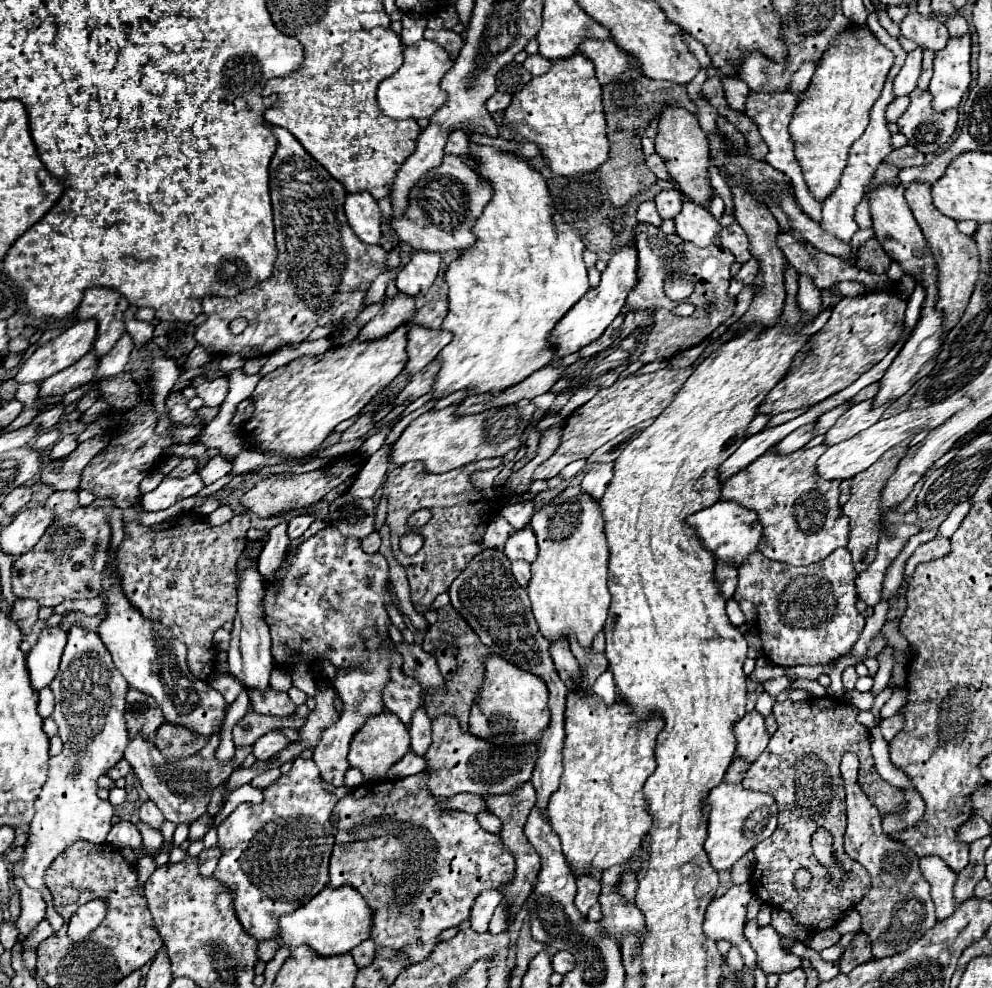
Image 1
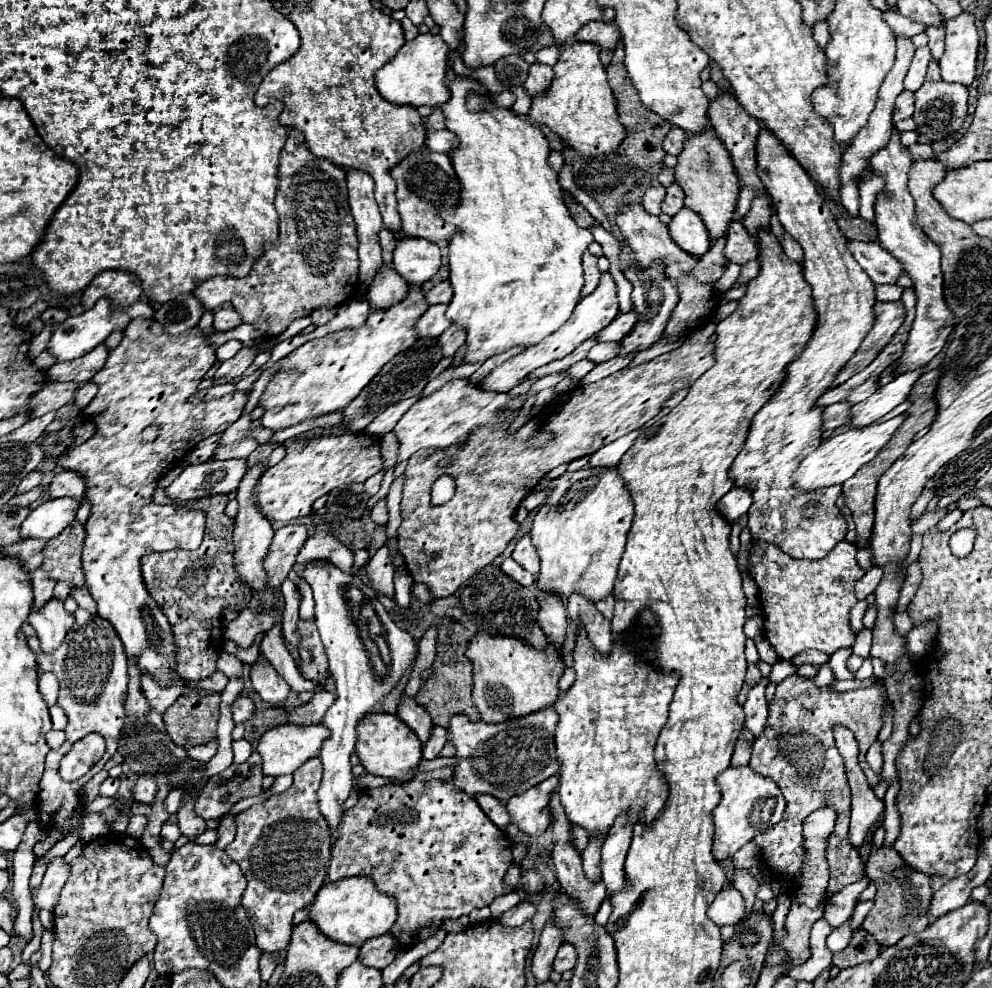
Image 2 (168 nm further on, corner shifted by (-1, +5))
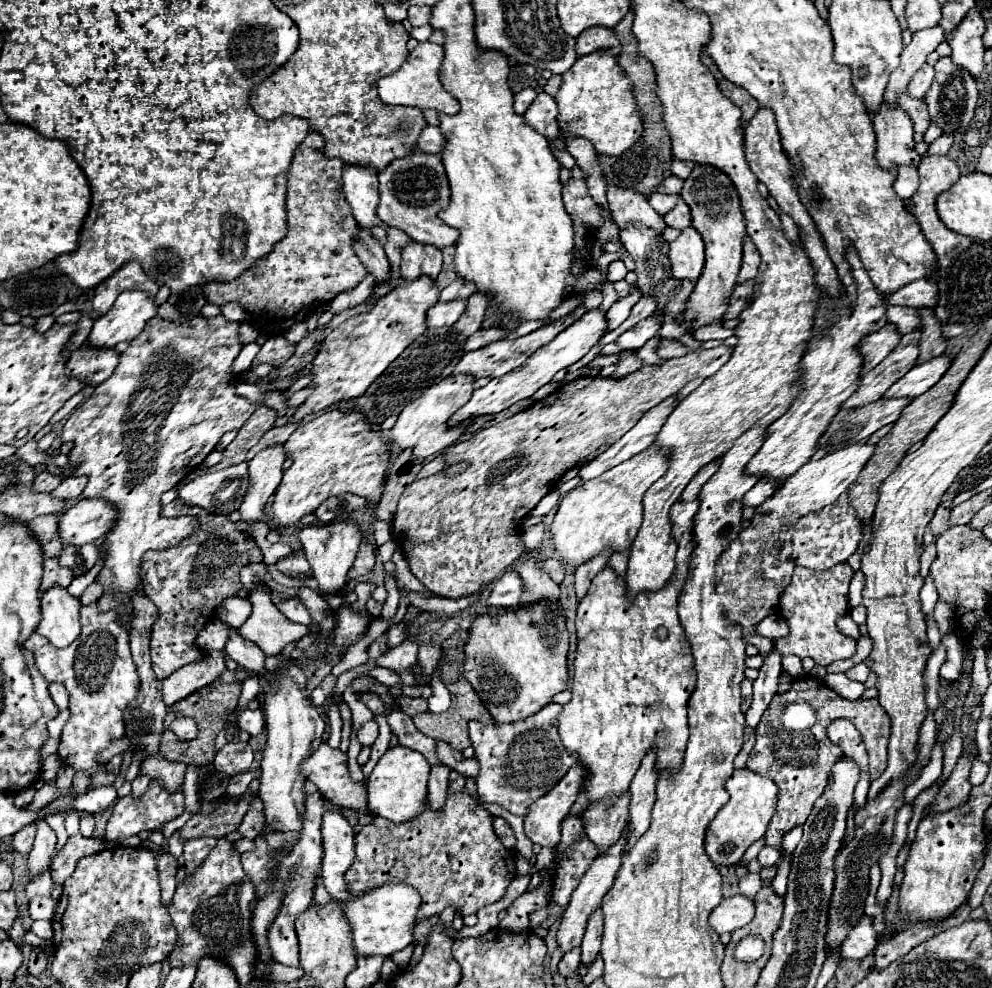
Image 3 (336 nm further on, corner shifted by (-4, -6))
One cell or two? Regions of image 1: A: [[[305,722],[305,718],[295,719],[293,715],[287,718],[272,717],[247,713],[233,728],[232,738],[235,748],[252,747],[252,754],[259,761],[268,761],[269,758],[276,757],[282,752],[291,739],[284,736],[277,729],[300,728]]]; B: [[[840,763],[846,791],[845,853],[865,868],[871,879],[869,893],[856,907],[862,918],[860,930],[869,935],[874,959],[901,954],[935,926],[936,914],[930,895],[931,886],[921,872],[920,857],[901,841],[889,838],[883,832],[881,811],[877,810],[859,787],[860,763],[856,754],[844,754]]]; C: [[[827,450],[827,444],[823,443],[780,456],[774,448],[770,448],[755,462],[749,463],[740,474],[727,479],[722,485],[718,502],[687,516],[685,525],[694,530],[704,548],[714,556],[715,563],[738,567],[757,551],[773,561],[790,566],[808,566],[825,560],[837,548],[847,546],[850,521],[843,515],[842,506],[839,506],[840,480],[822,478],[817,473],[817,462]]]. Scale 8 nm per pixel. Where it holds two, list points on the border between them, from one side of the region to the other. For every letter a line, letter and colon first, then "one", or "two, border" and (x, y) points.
A: two, border (276, 729), (263, 733), (252, 744), (252, 747)
B: one
C: two, border (720, 499), (746, 506), (755, 512), (762, 525), (762, 537), (758, 545), (759, 550)

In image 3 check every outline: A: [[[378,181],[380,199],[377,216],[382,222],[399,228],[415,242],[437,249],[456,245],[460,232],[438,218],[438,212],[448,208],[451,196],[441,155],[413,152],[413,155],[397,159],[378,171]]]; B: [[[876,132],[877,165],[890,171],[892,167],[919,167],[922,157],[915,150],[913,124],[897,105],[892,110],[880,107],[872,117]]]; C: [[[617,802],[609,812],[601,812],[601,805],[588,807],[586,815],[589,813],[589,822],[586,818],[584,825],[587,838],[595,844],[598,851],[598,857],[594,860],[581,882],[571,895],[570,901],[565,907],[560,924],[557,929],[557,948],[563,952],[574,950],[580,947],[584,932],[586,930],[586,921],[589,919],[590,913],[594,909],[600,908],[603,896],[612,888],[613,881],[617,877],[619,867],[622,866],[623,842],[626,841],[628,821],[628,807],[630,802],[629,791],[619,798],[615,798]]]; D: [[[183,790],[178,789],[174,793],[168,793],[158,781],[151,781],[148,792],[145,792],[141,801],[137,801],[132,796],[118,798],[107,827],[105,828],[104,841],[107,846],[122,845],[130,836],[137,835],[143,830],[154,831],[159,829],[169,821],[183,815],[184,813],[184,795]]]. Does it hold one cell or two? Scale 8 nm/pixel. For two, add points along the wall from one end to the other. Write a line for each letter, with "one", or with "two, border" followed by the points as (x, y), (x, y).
A: one
B: one
C: two, border (626, 829), (621, 832), (619, 839), (598, 855)
D: one

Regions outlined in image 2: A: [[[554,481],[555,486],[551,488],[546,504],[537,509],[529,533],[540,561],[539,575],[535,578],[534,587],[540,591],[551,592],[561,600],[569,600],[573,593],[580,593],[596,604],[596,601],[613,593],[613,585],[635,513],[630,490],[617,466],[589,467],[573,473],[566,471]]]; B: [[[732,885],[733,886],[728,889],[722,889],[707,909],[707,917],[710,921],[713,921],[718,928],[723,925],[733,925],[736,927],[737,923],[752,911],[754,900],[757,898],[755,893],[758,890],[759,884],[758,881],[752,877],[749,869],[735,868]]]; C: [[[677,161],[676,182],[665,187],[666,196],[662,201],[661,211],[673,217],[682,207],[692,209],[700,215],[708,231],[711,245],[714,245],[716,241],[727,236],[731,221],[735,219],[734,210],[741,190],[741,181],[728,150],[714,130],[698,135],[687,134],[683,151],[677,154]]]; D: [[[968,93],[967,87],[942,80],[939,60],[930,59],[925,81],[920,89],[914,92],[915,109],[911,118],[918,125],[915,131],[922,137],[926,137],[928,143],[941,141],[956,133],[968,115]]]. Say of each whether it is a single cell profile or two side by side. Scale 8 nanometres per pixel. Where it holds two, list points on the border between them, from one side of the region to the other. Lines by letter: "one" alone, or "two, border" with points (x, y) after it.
A: one
B: two, border (733, 885), (741, 894), (746, 914)
C: two, border (675, 183), (683, 191), (683, 204), (685, 206)
D: one

